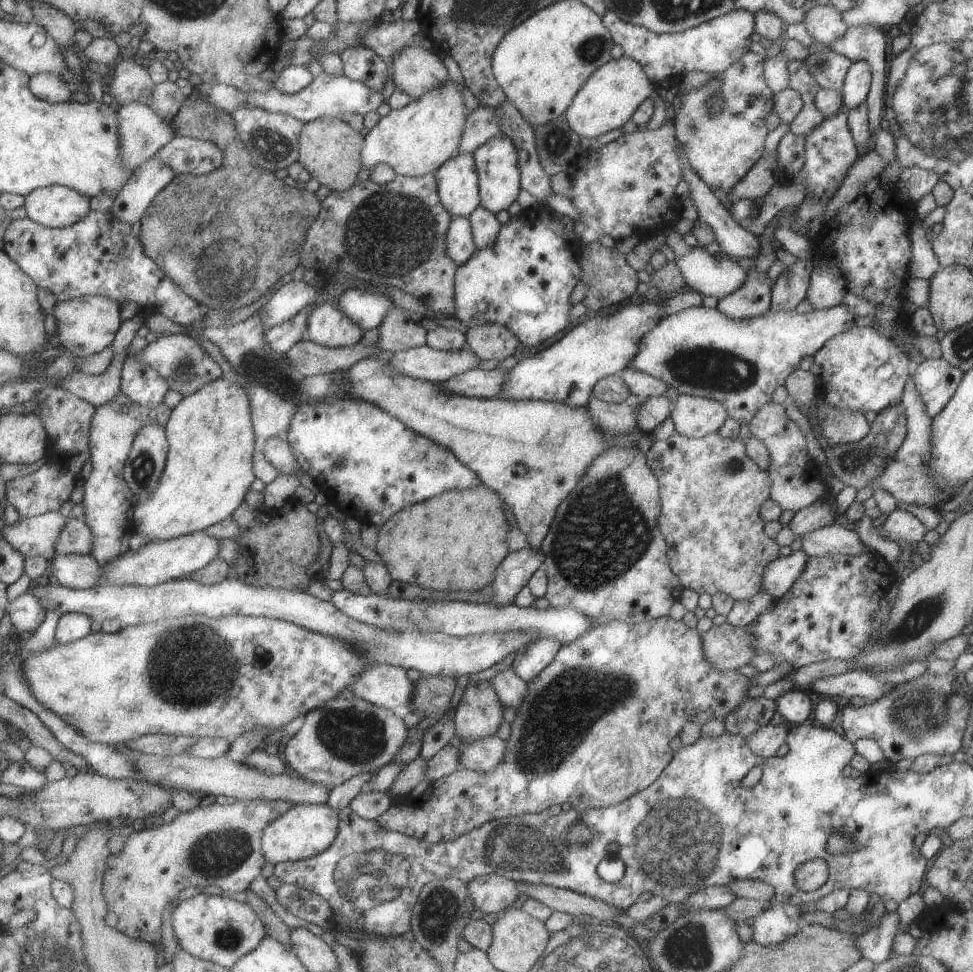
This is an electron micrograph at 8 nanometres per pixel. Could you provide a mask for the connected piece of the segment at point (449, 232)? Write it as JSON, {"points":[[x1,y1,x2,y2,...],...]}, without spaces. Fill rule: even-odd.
{"points":[[452,217,446,230,446,251,449,258,456,264,465,262,476,246,467,217]]}

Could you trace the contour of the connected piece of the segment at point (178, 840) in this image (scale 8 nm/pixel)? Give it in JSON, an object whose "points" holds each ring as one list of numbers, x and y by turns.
{"points":[[258,798,252,801,236,799,228,805,215,803,181,813,171,823,158,828,141,829,129,835,123,850,108,858,104,876,104,895,109,908,118,917,116,928,130,938,141,939,151,944,162,942,165,909,189,886,198,886,203,891,217,891,227,895,244,893,249,884,261,876,267,857,262,847,267,826,282,817,294,806,287,799,272,801]]}

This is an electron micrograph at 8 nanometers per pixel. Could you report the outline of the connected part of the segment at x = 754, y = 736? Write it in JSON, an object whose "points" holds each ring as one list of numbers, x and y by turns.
{"points":[[771,722,748,734,744,739,753,754,761,758,775,756,776,750,786,742,788,727,783,725,771,725]]}

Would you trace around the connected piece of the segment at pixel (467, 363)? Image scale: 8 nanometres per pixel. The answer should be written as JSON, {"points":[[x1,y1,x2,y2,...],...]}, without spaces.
{"points":[[425,344,394,352,387,363,399,374,432,383,442,383,455,375,477,369,479,361,480,358,467,348,442,351]]}

